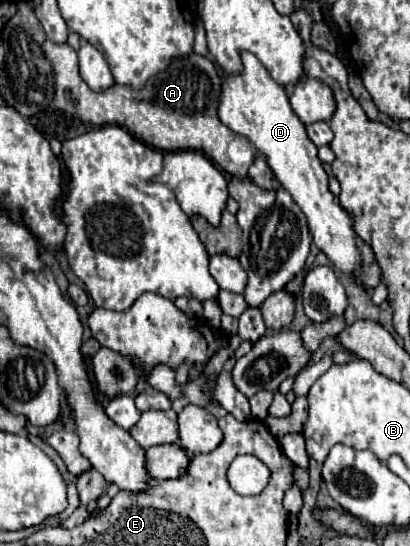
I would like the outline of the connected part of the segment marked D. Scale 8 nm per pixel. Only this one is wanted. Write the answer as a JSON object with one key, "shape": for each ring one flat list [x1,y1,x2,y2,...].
{"shape":[[243,50,239,52,239,56,243,70,237,74,227,74,221,84,217,106,219,120,233,132,249,138,255,144,257,152,267,158,275,178,293,196,295,204,307,216,313,242,341,272,351,276,351,272,361,262,355,244,357,236,351,224,353,220,339,204,335,204,335,198,327,188,327,174,317,158,317,146,309,142,303,122,291,110,285,88,281,88,281,84,271,78,267,68,251,52]]}

